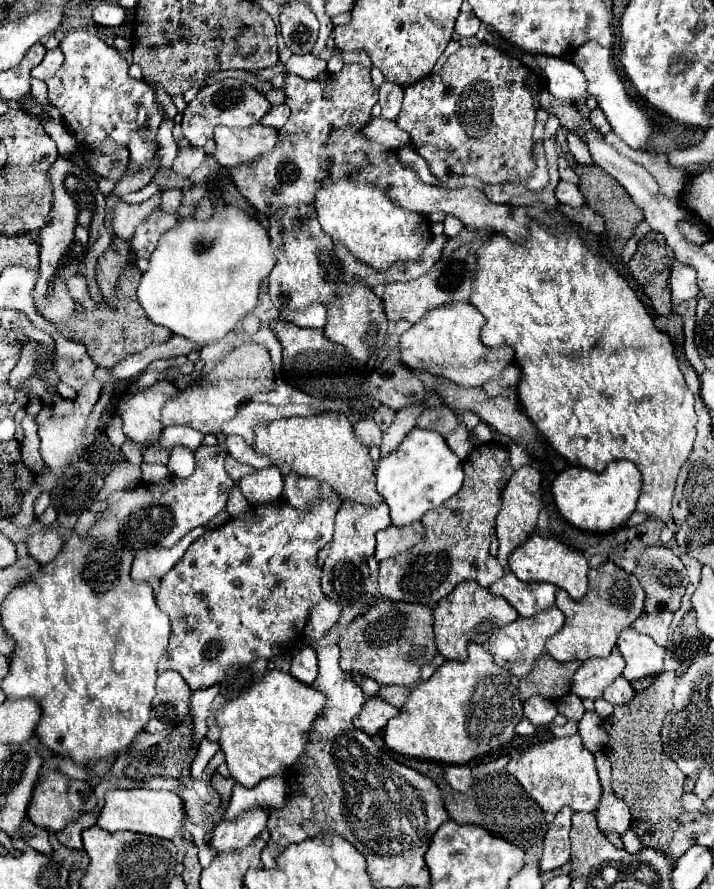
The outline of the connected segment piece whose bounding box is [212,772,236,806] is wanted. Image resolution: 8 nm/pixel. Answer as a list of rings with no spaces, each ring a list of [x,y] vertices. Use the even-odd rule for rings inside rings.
[[[218,772],[212,776],[212,786],[216,788],[216,792],[220,794],[222,798],[222,804],[226,806],[230,802],[230,794],[232,794],[232,788],[234,788],[234,780],[232,778],[222,778]]]

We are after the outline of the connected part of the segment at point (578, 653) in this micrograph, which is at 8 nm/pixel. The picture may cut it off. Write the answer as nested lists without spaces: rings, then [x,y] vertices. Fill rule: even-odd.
[[[604,562],[598,568],[592,568],[588,572],[588,594],[584,600],[570,600],[570,596],[564,590],[556,592],[556,606],[564,612],[566,622],[564,628],[554,634],[546,642],[546,652],[556,658],[558,662],[568,662],[568,660],[590,660],[598,656],[608,656],[612,648],[616,646],[618,634],[632,626],[634,620],[642,614],[644,610],[644,590],[638,584],[638,580],[618,568],[614,562]]]

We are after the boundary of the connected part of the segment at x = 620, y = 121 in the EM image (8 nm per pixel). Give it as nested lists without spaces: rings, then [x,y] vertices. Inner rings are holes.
[[[586,42],[584,46],[580,46],[574,56],[572,62],[584,72],[586,80],[588,80],[588,94],[594,96],[598,100],[598,106],[602,108],[602,112],[606,114],[612,130],[634,150],[646,150],[648,148],[648,140],[654,132],[648,116],[632,102],[632,98],[626,94],[624,90],[624,82],[620,80],[612,60],[610,60],[610,50],[602,48],[598,42]]]

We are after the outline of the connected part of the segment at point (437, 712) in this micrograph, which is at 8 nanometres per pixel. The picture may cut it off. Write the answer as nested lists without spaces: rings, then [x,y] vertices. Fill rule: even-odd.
[[[472,644],[466,662],[446,660],[426,682],[420,682],[410,692],[400,714],[386,724],[384,742],[402,756],[468,764],[472,758],[506,744],[520,720],[518,678],[496,666],[488,650]]]

